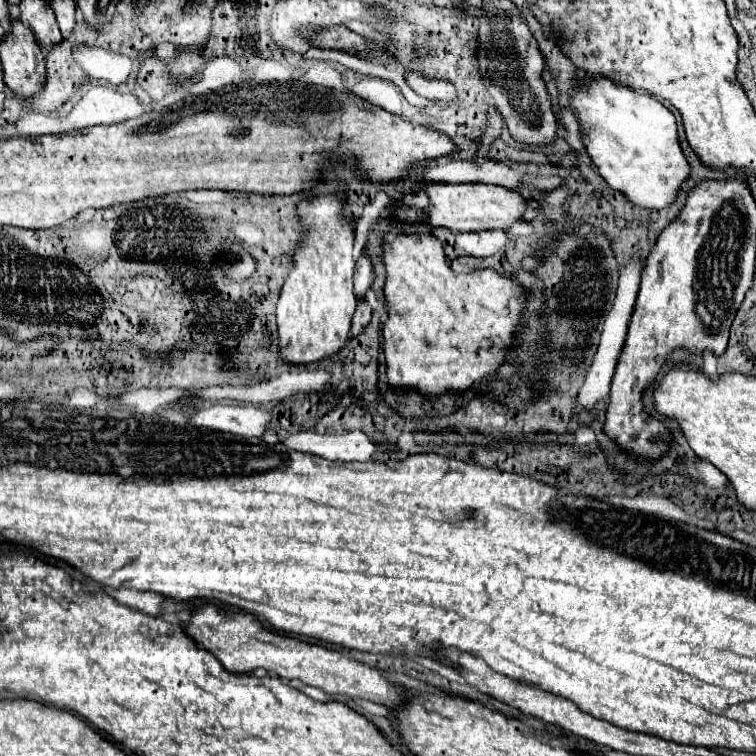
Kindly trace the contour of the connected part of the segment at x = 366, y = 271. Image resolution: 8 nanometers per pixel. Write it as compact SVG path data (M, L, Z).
M363 252L357 258L357 266L355 266L355 294L357 294L357 298L363 298L365 292L369 290L369 286L371 286L371 270L373 270L371 260Z

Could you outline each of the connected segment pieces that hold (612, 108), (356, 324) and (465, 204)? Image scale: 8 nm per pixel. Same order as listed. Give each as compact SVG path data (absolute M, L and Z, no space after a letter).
M599 74L599 76L595 76L595 78L587 80L587 82L581 80L579 76L573 80L573 92L571 92L571 102L569 102L569 106L571 106L571 110L575 112L575 118L579 120L581 136L583 136L583 134L587 136L587 138L583 140L583 146L587 148L587 154L591 156L591 160L593 160L593 164L597 166L599 174L607 180L607 184L609 184L611 188L621 190L633 204L643 206L643 208L657 208L657 210L661 210L661 208L667 208L669 204L673 204L673 200L677 198L677 190L679 190L681 182L687 180L691 168L689 168L689 162L687 162L687 158L685 158L685 154L683 154L683 150L681 150L681 146L679 146L675 116L673 116L657 98L653 98L651 94L645 94L645 92L635 92L633 88L629 88L629 86L625 86L625 84L619 84L619 82L615 82L613 78L609 78L609 76L601 76L601 74Z
M359 300L351 324L351 336L359 336L369 322L371 322L371 306L367 304L367 300Z
M427 184L415 194L403 194L391 204L389 222L393 224L419 224L425 222L435 228L453 232L479 232L479 230L509 230L511 224L523 220L525 198L515 190L491 184Z

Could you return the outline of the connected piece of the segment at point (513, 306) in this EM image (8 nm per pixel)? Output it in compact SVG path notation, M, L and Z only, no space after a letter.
M387 234L385 236L385 244L383 244L383 260L387 266L387 280L385 280L385 300L389 302L389 318L383 326L383 352L385 352L385 360L387 360L387 384L389 386L399 386L399 388L419 388L421 394L427 392L429 394L443 394L447 390L467 390L471 386L481 386L483 380L487 376L497 374L499 364L505 360L505 348L509 348L513 344L513 336L519 330L521 318L523 318L523 308L525 308L525 288L521 284L517 284L513 278L505 278L501 274L497 274L495 270L487 268L487 270L473 270L473 272L461 272L455 274L451 270L451 266L445 260L445 252L441 242L435 236L427 236L427 234Z

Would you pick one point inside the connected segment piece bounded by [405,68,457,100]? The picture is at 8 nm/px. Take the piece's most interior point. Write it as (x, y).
(433, 89)

